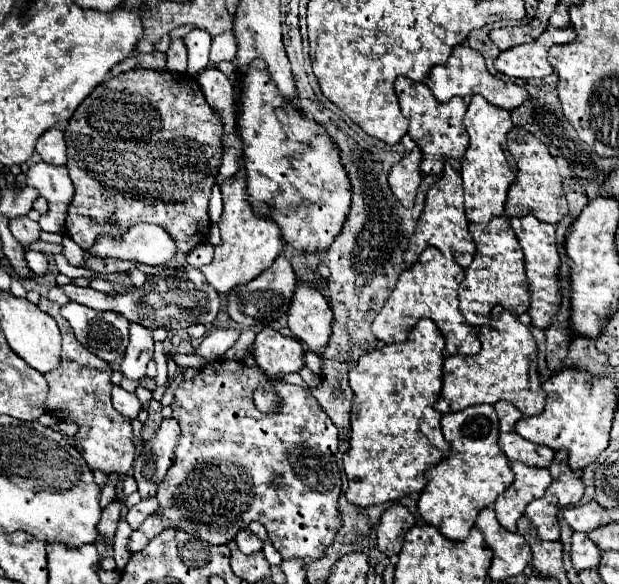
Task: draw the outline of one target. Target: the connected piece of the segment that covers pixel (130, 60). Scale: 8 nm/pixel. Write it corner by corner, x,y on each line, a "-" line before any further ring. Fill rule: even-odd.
150,52
150,54
132,54
124,62
118,62
110,70
110,76
118,76
122,72
134,70
134,68
148,68
148,70
166,70
166,54
162,52

